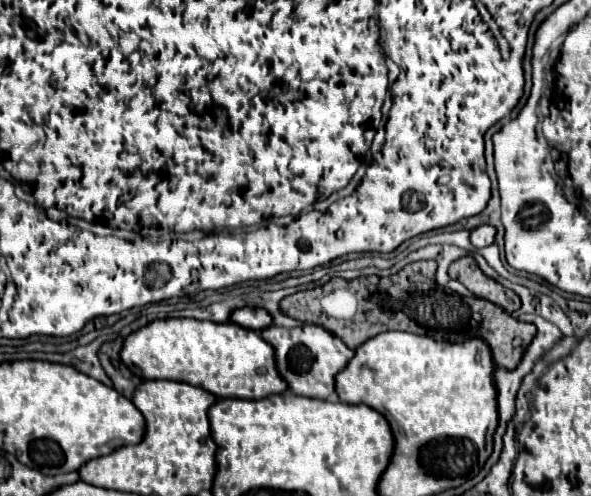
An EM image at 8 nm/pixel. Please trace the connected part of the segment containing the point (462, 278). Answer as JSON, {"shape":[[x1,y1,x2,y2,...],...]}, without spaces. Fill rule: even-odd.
{"shape":[[465,256,465,258,459,258,457,262,453,262,451,274,467,290,471,290,477,298,491,300,493,304,499,304,505,312,515,312,515,310,521,308,519,296,513,290,501,286,499,282,487,278,481,272,481,268,477,266,477,262,475,262,473,256]]}

